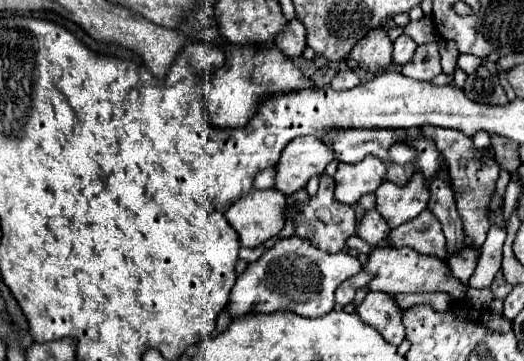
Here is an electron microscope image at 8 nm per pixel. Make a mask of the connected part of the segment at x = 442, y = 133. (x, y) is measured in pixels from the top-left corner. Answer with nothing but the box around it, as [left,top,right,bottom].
[423,127,499,247]

